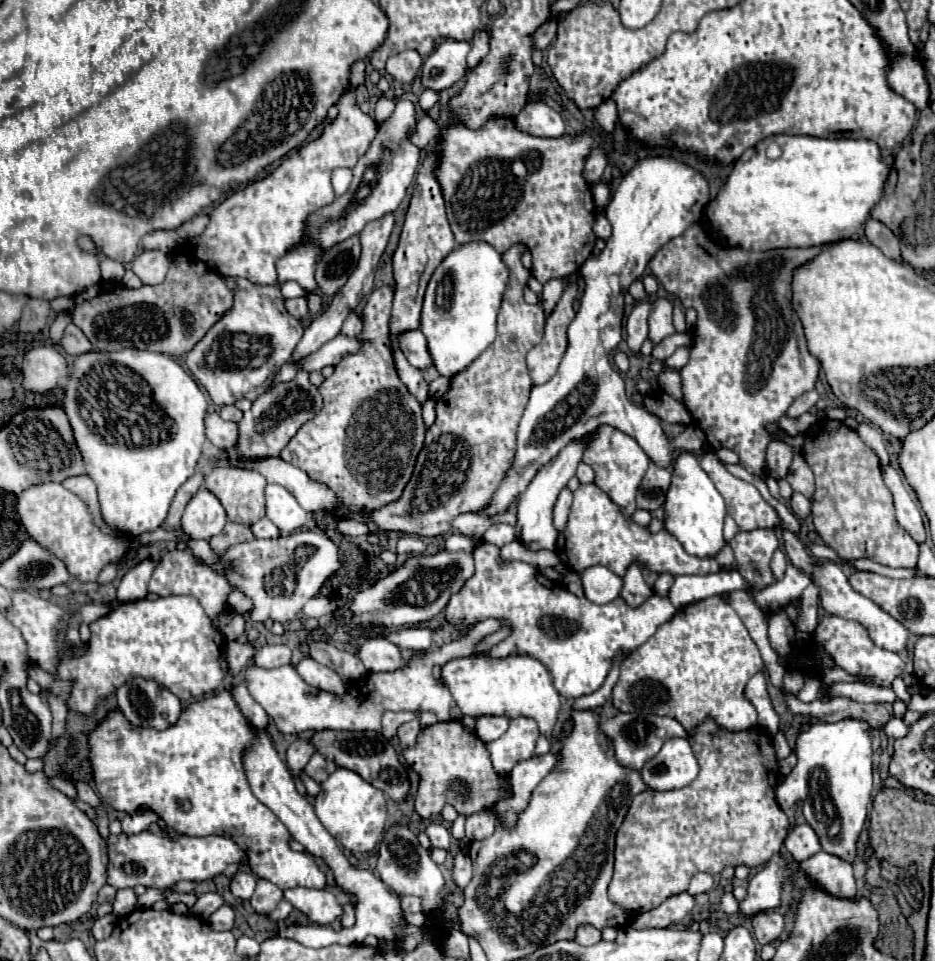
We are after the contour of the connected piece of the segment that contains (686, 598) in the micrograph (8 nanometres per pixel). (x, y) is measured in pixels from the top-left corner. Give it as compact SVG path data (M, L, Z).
M718 571L712 575L680 575L678 581L668 591L668 599L676 609L682 609L690 603L702 601L712 595L720 595L724 591L746 589L744 579L738 571Z

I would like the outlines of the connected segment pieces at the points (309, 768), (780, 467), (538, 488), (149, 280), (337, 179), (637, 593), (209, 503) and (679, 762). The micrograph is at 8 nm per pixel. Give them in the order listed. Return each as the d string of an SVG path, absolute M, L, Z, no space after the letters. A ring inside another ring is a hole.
M314 753L312 759L308 761L308 765L304 767L304 773L306 773L308 777L312 777L314 781L318 781L318 783L326 781L326 779L328 779L328 773L326 773L326 759L324 759L322 755Z
M772 441L772 443L768 445L768 457L766 457L768 475L774 477L776 481L784 479L794 455L796 455L796 451L794 451L790 445L786 445L786 443L782 443L782 441Z
M592 435L584 437L584 439L578 439L578 441L572 441L570 445L566 445L550 463L546 463L538 475L530 481L530 487L526 487L526 491L520 495L518 499L518 533L520 533L520 541L532 549L532 551L542 551L542 549L548 549L548 551L554 551L554 543L556 543L556 537L558 537L558 531L554 529L552 525L552 507L556 503L556 497L558 493L566 487L566 483L574 477L576 473L576 467L582 459L582 451L586 447L586 441L592 439Z
M152 249L152 251L144 251L134 261L132 261L132 271L140 277L140 281L144 285L158 285L164 281L166 273L170 269L172 255Z
M336 169L336 171L332 173L334 193L336 193L336 195L342 195L342 193L348 189L350 179L352 179L352 171L350 171L350 169Z
M632 563L624 575L624 589L620 593L624 597L624 601L632 607L638 607L644 599L648 599L652 595L652 589L644 583L640 567L636 563Z
M204 487L192 497L182 515L182 531L190 539L210 541L210 537L218 535L226 527L226 523L228 517L218 497Z
M668 739L660 753L640 771L650 789L668 791L688 785L698 775L698 761L688 739Z

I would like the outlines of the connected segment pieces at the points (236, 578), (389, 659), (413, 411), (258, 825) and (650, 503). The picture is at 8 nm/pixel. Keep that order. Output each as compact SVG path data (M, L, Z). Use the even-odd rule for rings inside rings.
M296 531L292 535L280 535L278 539L252 539L246 543L232 545L222 557L228 565L222 577L246 597L252 599L252 609L248 611L250 621L292 621L304 603L318 595L320 587L342 567L344 559L338 545L322 531Z
M368 639L356 651L356 657L364 663L366 671L396 671L406 663L400 649L386 639Z
M380 287L370 295L364 307L364 331L360 333L360 339L364 339L362 349L354 355L346 355L336 365L334 373L324 379L324 383L320 385L324 409L312 421L300 427L300 431L290 439L280 455L284 461L304 469L312 479L326 483L350 509L370 511L396 501L402 495L404 485L412 477L412 469L426 433L420 415L420 403L408 393L394 369L392 349L388 343L392 295L394 293L390 287Z
M226 689L188 705L182 711L178 723L168 727L166 731L134 727L122 717L120 711L116 711L110 717L106 717L90 737L94 781L100 797L106 803L110 803L116 811L134 813L138 807L148 807L168 827L174 827L182 835L190 837L222 835L234 839L238 847L242 847L242 851L246 853L252 873L276 883L280 889L290 887L324 889L326 877L318 869L314 857L308 853L294 853L288 847L290 833L284 827L284 823L280 823L280 819L266 805L262 805L250 791L242 767L242 749L250 745L252 737L254 737L252 725L244 719L244 715L240 713L238 705L232 699L232 693ZM182 801L190 803L190 811L180 809Z
M650 463L636 495L636 507L654 513L664 505L666 491L670 487L672 471L668 467L658 467L656 463Z

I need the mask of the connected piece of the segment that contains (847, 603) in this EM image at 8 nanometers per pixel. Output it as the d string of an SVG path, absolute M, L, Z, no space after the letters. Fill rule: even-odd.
M784 531L784 543L786 543L786 553L792 561L792 565L800 571L804 571L806 575L812 577L812 583L818 587L820 591L820 603L822 607L830 613L830 615L836 615L836 617L842 617L842 619L854 619L858 623L862 623L868 633L870 633L870 639L882 647L882 649L888 649L888 651L894 651L894 653L902 653L906 651L908 647L908 637L910 633L906 631L906 627L902 623L898 623L892 615L888 615L886 611L882 611L876 603L872 603L870 599L866 599L864 595L856 593L850 583L848 583L848 577L846 573L842 571L842 565L834 563L834 561L826 561L826 563L814 563L812 557L806 553L804 545L800 543L800 539L790 533L790 531Z

